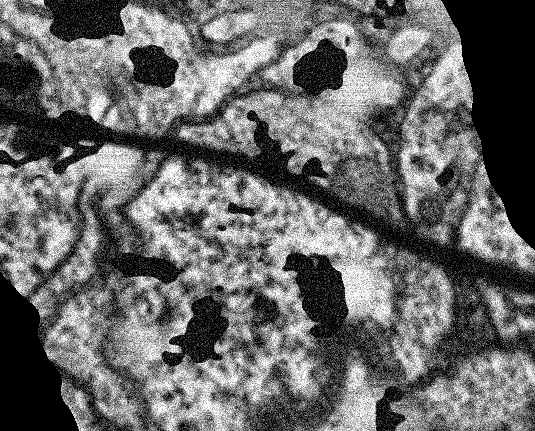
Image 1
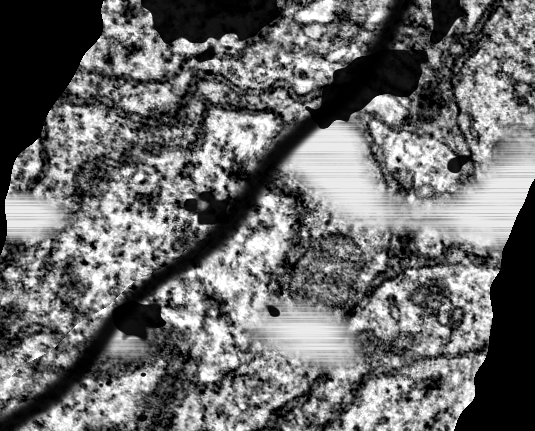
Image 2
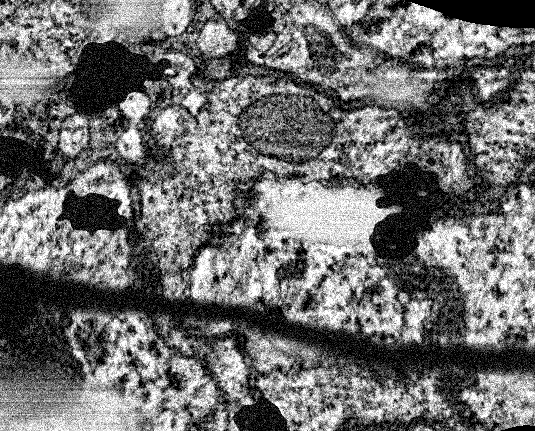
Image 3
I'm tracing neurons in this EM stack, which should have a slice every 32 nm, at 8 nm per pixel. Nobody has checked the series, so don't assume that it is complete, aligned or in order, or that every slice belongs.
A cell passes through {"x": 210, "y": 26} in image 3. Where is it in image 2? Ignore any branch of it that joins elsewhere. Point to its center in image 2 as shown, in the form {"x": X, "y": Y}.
{"x": 428, "y": 239}

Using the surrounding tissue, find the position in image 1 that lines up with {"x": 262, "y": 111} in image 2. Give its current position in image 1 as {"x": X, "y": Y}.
{"x": 159, "y": 166}

